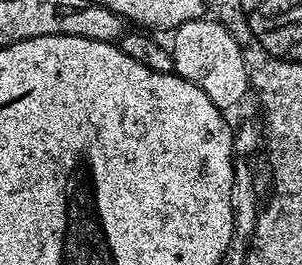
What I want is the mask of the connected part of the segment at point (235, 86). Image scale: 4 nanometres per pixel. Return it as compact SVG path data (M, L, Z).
M201 16L173 30L171 37L173 39L172 43L170 42L170 63L173 72L200 87L214 106L228 111L228 108L238 104L246 93L249 94L249 77L243 51L222 22Z

